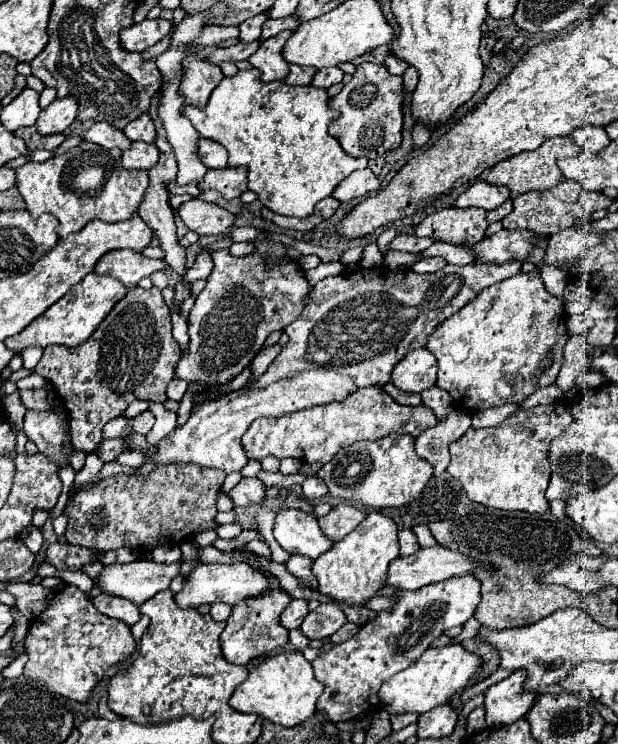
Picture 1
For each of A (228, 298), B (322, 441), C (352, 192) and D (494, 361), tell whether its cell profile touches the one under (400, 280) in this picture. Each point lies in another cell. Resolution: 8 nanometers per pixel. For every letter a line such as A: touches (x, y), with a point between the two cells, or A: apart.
A: touches (295, 318)
B: touches (297, 411)
C: apart
D: touches (467, 304)

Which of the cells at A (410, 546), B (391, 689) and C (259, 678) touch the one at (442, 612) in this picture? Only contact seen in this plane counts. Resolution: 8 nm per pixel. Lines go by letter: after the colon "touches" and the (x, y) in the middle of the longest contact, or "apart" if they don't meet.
A: apart
B: touches (396, 673)
C: touches (317, 681)

